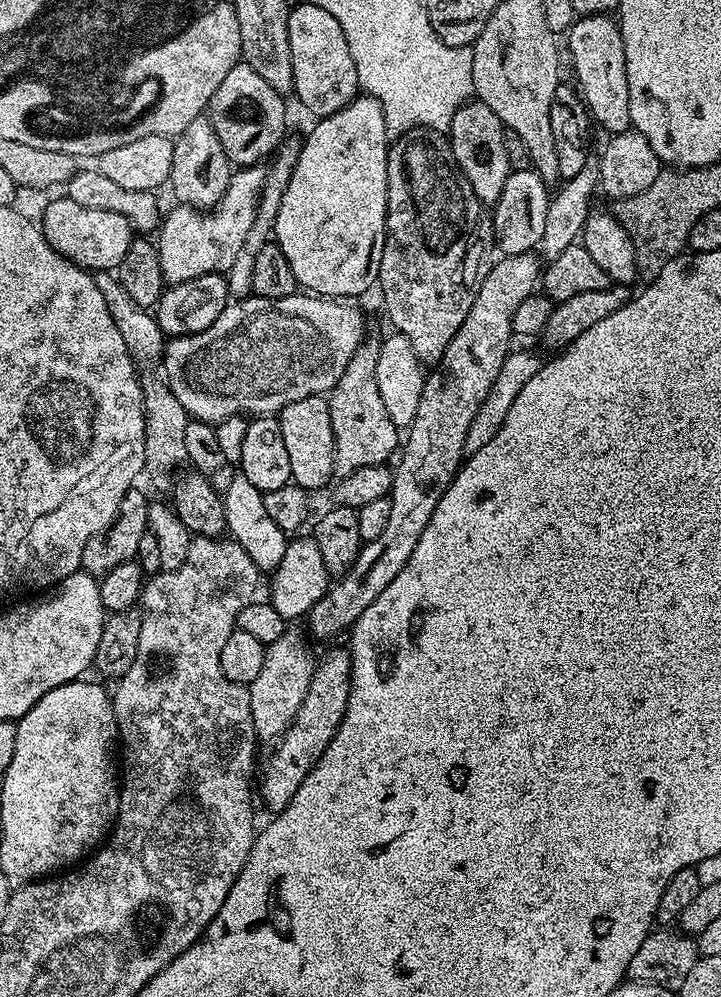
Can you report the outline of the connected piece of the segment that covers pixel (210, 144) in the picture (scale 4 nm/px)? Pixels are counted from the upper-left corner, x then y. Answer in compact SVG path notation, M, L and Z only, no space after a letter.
M207 115L194 118L182 134L174 137L172 146L174 162L170 166L168 184L177 196L181 205L189 208L207 210L214 207L226 194L226 186L234 171L232 161L226 158L226 150L222 150L222 142L218 142L218 134L214 134L214 126L209 122Z

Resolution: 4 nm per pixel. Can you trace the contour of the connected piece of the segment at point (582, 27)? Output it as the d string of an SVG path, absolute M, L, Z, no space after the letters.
M601 14L598 16L580 16L576 23L568 29L566 33L566 39L568 39L568 48L566 44L566 52L572 55L572 68L576 71L575 83L578 85L579 95L582 97L584 102L584 107L588 110L588 115L600 128L605 128L605 133L615 134L618 132L627 132L632 128L632 119L630 118L630 86L626 82L626 46L622 42L622 34L620 33L619 23L611 15Z

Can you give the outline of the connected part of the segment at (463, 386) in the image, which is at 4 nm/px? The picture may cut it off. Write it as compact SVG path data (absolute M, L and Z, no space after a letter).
M535 251L501 255L493 263L490 274L486 274L474 298L474 306L470 306L470 314L466 314L466 322L458 326L458 334L454 334L450 346L446 346L444 357L433 367L436 369L427 373L418 410L406 429L400 461L398 456L394 464L392 490L387 497L390 519L378 538L361 547L350 570L314 602L306 617L306 632L313 641L328 640L339 632L347 633L362 610L366 610L366 606L398 578L402 566L410 562L410 554L414 554L414 546L418 546L426 522L430 522L438 502L460 471L466 456L466 430L470 430L478 406L482 406L486 394L490 394L490 386L494 386L494 378L498 378L498 370L502 370L502 362L509 354L508 343L514 340L518 306L534 295L541 280L542 260Z

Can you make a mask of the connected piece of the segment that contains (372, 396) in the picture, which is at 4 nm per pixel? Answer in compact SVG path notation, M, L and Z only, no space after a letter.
M365 339L354 358L350 358L342 378L338 378L332 391L327 393L330 426L334 430L334 473L337 477L349 476L354 470L362 470L362 466L388 464L401 443L401 433L394 426L390 414L386 414L382 394L378 394L376 363L379 353L380 340Z

